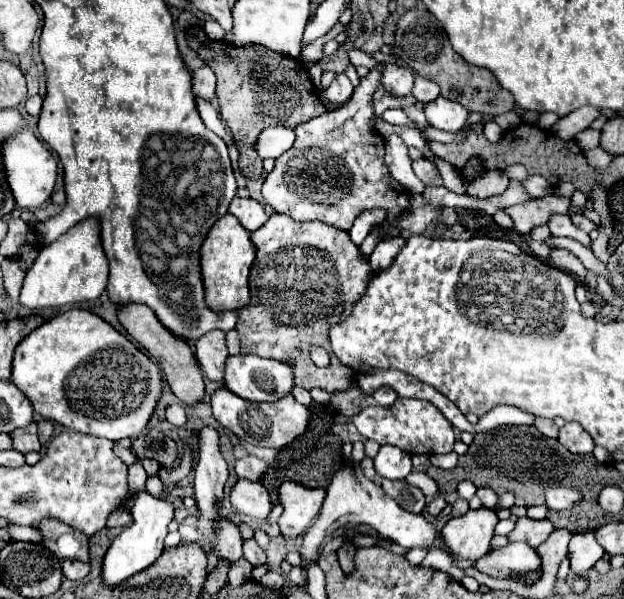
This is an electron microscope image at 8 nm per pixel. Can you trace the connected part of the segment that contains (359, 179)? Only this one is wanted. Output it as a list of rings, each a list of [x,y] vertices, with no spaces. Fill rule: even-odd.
[[[377,67],[363,77],[345,105],[295,127],[297,139],[293,147],[277,157],[273,171],[263,183],[263,199],[277,213],[285,213],[297,221],[321,221],[349,231],[361,211],[383,207],[389,213],[381,225],[385,229],[383,239],[399,237],[401,231],[393,227],[393,221],[411,207],[411,193],[391,177],[383,161],[385,141],[371,131],[369,123],[375,113],[373,93],[379,87],[381,71],[383,67]]]

